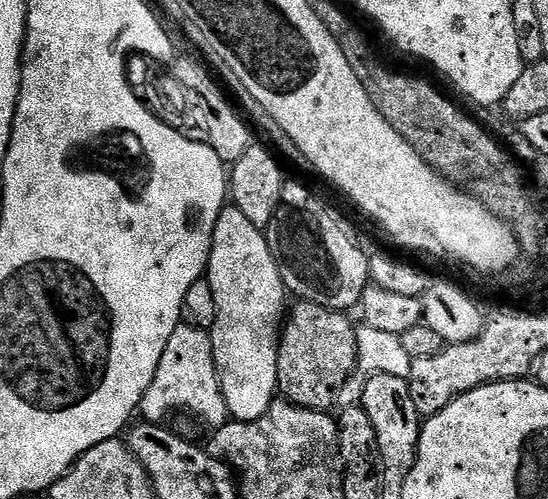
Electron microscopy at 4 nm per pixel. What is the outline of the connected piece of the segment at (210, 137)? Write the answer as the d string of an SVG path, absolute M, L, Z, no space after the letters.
M133 55L126 64L132 93L147 104L166 126L194 142L210 146L210 150L214 150L225 165L235 164L254 142L253 129L246 123L245 117L241 113L240 117L232 109L231 102L220 93L219 86L194 61L176 58L167 65L168 72L160 68L163 67L147 56Z

